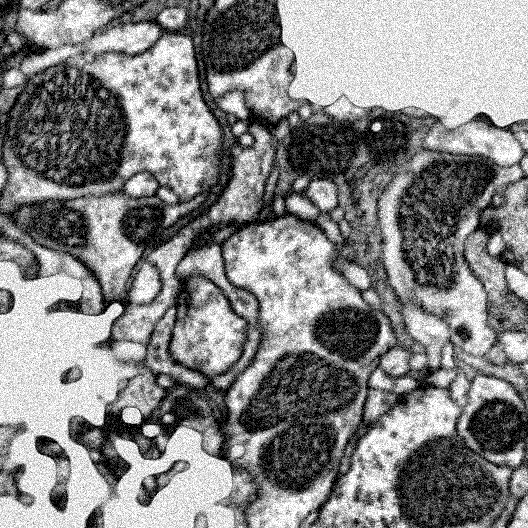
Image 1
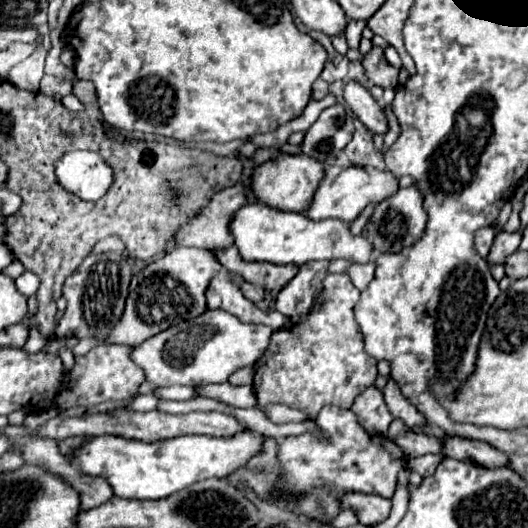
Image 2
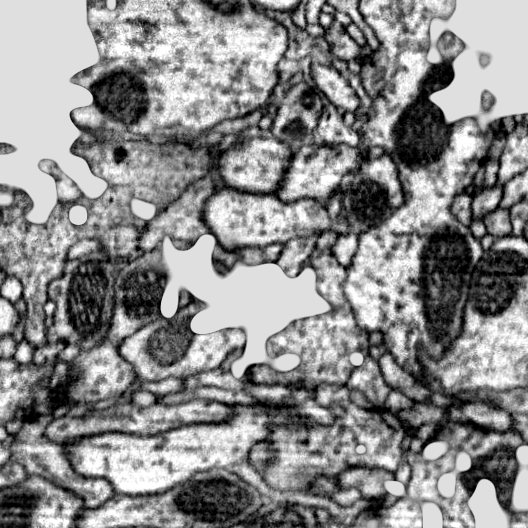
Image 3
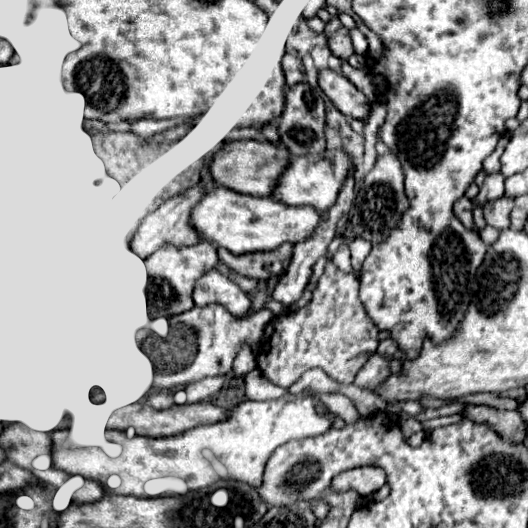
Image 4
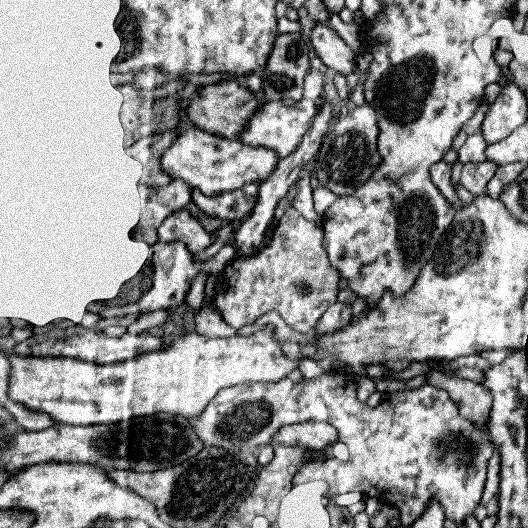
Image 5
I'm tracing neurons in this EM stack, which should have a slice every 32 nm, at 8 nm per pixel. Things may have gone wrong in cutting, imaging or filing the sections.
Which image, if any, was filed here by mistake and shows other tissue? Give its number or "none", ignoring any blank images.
1

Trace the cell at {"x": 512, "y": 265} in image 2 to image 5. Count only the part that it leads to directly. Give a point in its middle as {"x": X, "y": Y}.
{"x": 475, "y": 176}

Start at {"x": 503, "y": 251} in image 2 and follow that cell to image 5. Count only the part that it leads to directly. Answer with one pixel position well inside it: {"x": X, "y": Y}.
{"x": 473, "y": 151}

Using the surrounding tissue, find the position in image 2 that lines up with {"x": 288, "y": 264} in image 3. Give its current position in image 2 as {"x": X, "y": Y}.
{"x": 304, "y": 283}

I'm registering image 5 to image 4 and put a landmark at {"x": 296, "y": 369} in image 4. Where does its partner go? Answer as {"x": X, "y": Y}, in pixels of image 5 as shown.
{"x": 252, "y": 313}

